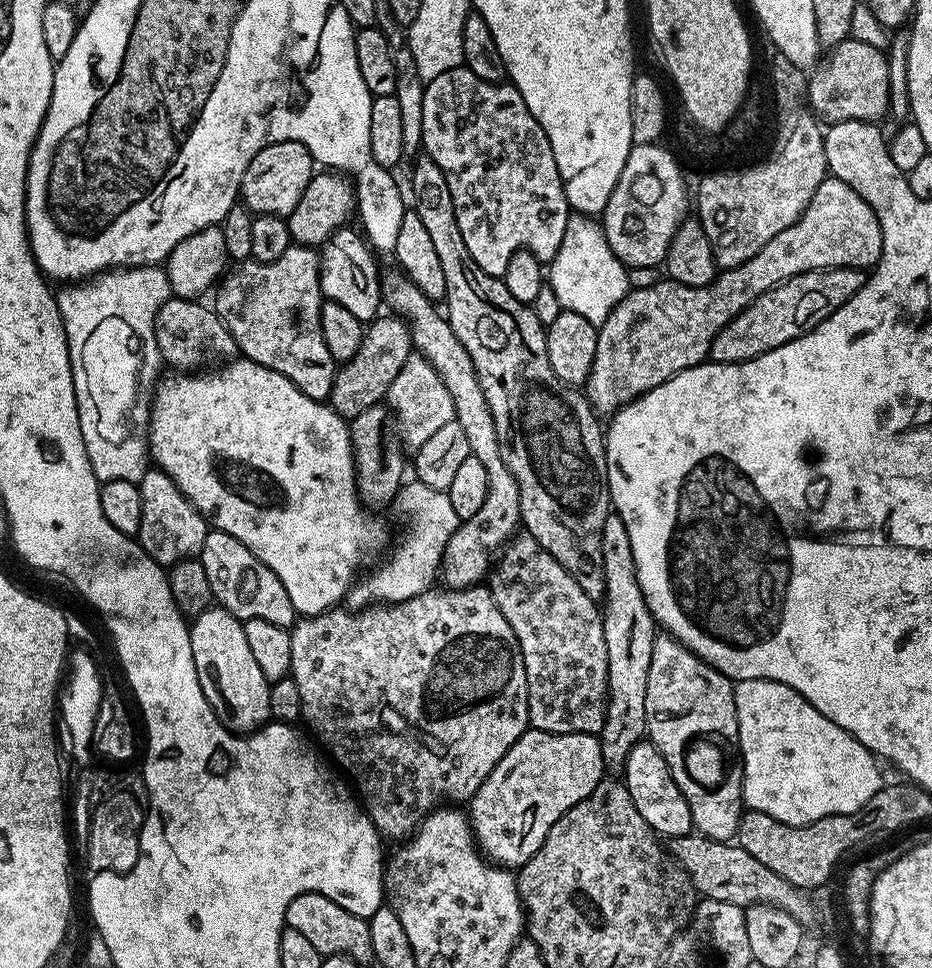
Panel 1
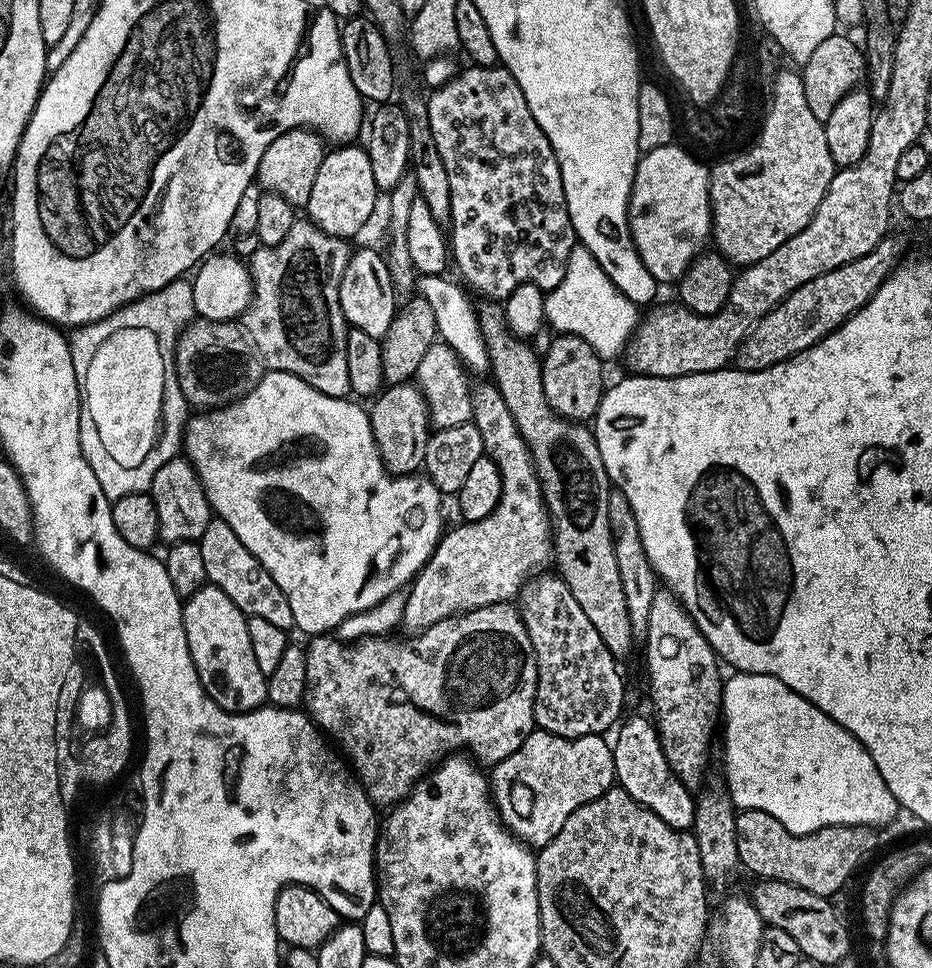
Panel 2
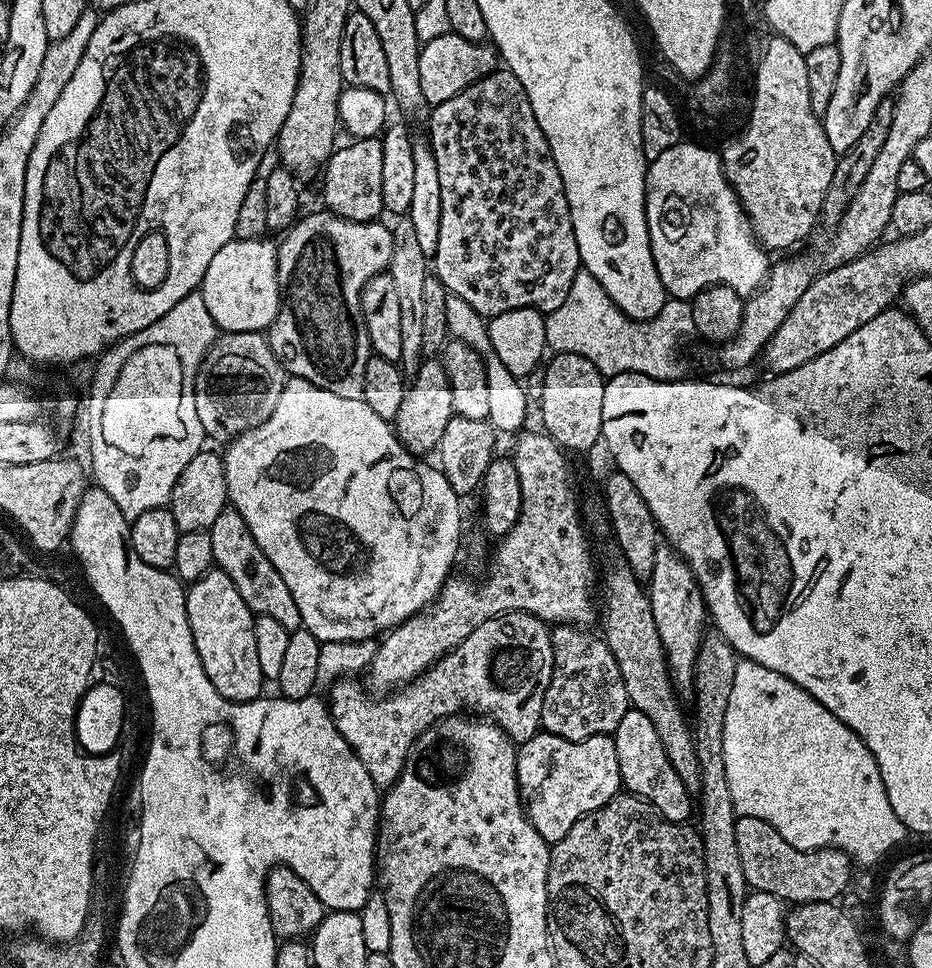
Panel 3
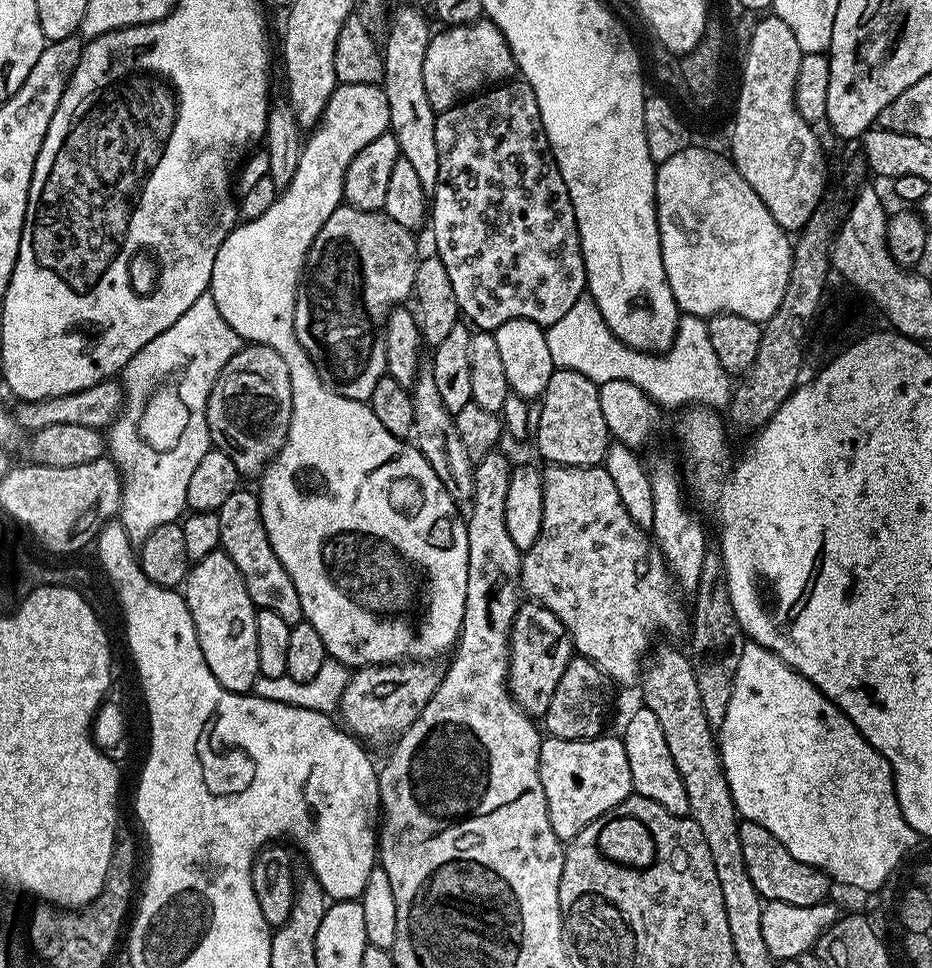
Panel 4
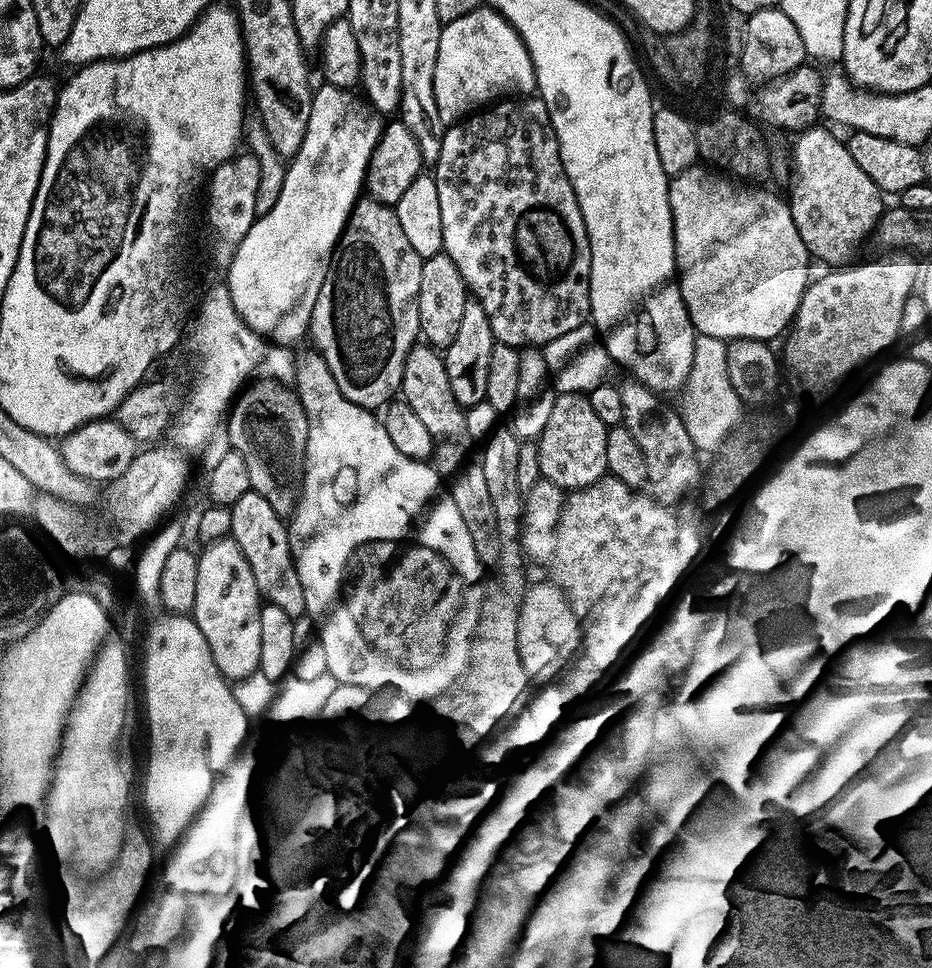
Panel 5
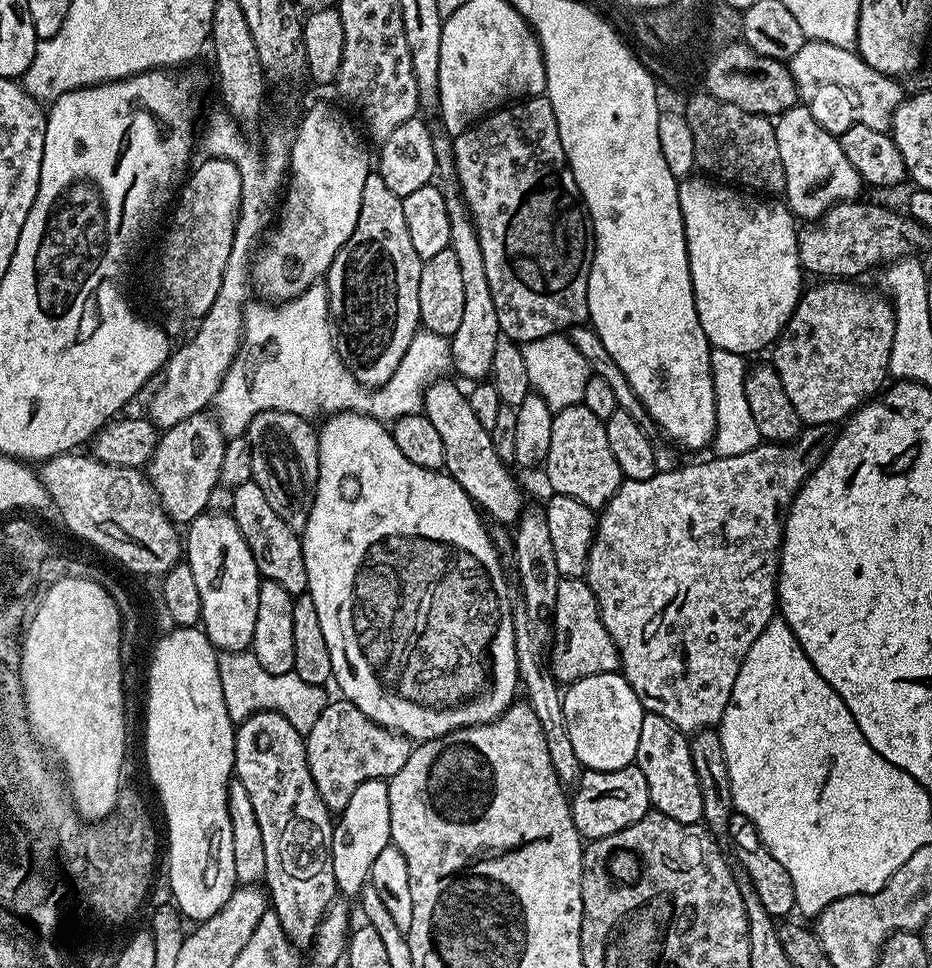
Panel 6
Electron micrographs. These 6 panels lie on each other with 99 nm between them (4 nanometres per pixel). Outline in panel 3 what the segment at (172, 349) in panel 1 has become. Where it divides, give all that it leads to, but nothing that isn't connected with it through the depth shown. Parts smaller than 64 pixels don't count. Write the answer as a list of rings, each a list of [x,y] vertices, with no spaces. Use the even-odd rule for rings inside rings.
[[[233,332],[232,356],[216,356],[212,354],[201,364],[196,374],[196,393],[194,394],[194,406],[198,410],[198,422],[202,422],[205,437],[220,440],[223,436],[235,438],[245,435],[254,428],[260,427],[266,418],[278,406],[278,398],[282,398],[286,373],[278,358],[270,350],[268,337],[264,332]],[[232,376],[232,384],[224,384]]]

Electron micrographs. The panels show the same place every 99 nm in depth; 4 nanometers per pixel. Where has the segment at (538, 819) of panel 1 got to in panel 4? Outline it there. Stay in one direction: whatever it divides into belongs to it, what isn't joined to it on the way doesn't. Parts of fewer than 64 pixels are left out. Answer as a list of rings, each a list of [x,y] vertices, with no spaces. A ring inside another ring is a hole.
[[[601,734],[595,740],[563,740],[548,736],[540,741],[540,781],[546,794],[550,826],[561,842],[571,842],[590,822],[633,795],[630,762],[619,735]]]

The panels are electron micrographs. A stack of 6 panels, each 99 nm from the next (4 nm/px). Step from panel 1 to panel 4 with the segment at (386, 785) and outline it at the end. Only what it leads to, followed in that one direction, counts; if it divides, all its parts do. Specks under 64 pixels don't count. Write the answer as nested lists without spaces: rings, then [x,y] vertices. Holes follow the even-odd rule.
[[[521,603],[509,634],[507,686],[513,700],[527,716],[543,718],[573,655],[572,640],[558,617],[544,604]]]

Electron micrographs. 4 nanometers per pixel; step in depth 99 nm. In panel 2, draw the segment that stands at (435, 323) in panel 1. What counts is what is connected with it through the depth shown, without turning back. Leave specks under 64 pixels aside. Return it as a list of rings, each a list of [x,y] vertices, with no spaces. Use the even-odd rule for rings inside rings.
[[[493,383],[480,384],[470,392],[472,402],[471,423],[475,424],[482,438],[484,455],[490,457],[494,466],[498,466],[502,478],[502,494],[498,506],[486,518],[478,522],[460,522],[457,528],[449,527],[440,537],[436,548],[424,564],[424,568],[411,581],[404,598],[403,627],[413,633],[422,632],[451,616],[469,612],[482,606],[512,602],[520,595],[520,589],[528,583],[533,574],[539,573],[544,563],[553,559],[552,522],[548,518],[548,507],[544,504],[544,495],[540,489],[540,479],[532,461],[530,450],[510,414],[506,402]]]

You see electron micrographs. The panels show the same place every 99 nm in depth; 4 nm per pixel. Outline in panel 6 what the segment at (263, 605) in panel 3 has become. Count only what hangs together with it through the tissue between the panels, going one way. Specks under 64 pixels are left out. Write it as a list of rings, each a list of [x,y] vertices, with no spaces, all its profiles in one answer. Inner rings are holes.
[[[250,479],[244,484],[235,485],[232,493],[234,494],[234,506],[230,514],[236,520],[238,530],[242,530],[242,538],[246,538],[246,546],[250,546],[250,554],[254,554],[254,562],[258,566],[261,577],[278,582],[293,598],[305,595],[308,591],[306,558],[302,554],[301,537],[298,535],[297,529],[286,526],[286,522],[282,522],[282,518],[278,518],[278,514],[274,514],[266,494],[262,494],[262,486],[258,486],[255,480]]]

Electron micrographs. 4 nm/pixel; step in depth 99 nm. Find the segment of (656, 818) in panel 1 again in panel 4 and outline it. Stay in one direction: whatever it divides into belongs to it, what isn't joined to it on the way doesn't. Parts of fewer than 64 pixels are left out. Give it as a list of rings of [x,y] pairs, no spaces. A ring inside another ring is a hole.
[[[643,706],[637,708],[637,712],[625,722],[624,732],[622,731],[635,795],[658,802],[658,806],[670,810],[675,816],[686,816],[688,815],[686,786],[682,786],[682,778],[678,774],[678,766],[674,766],[674,758],[670,758],[666,738],[662,735],[662,725],[658,723],[654,710]]]

